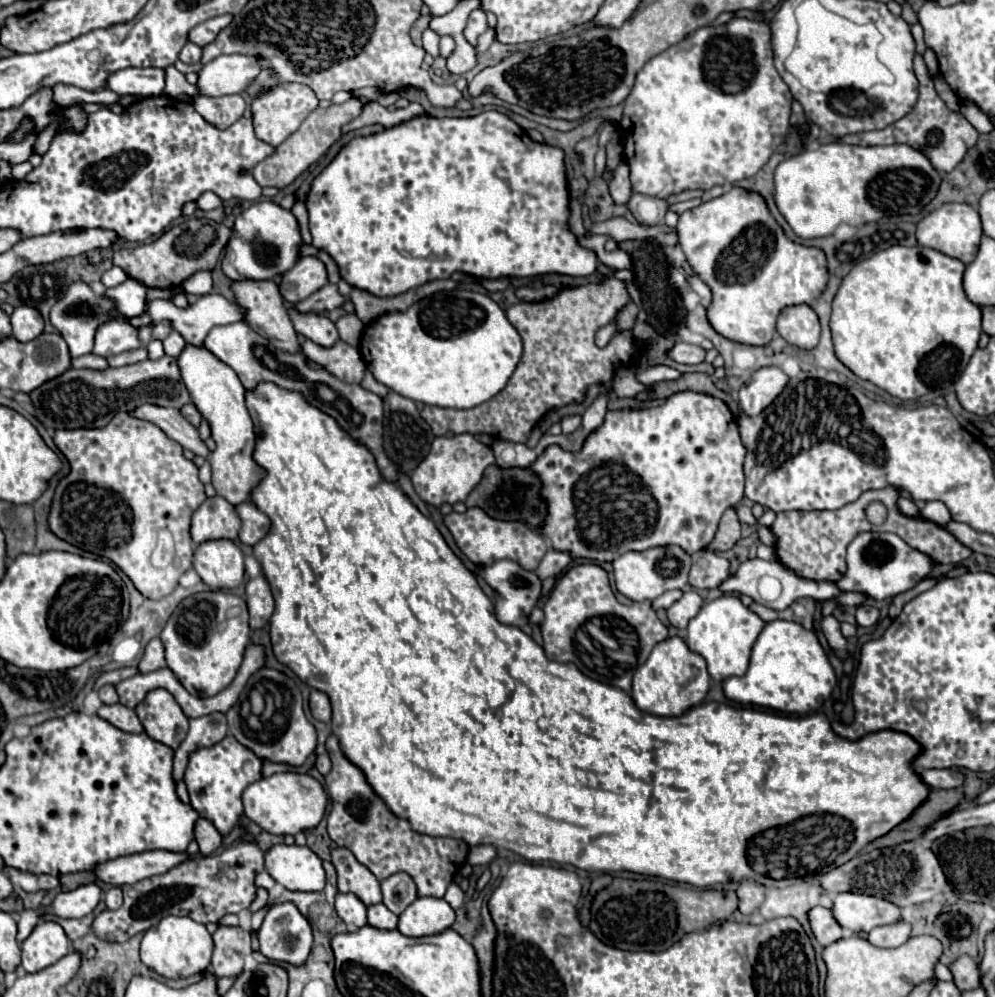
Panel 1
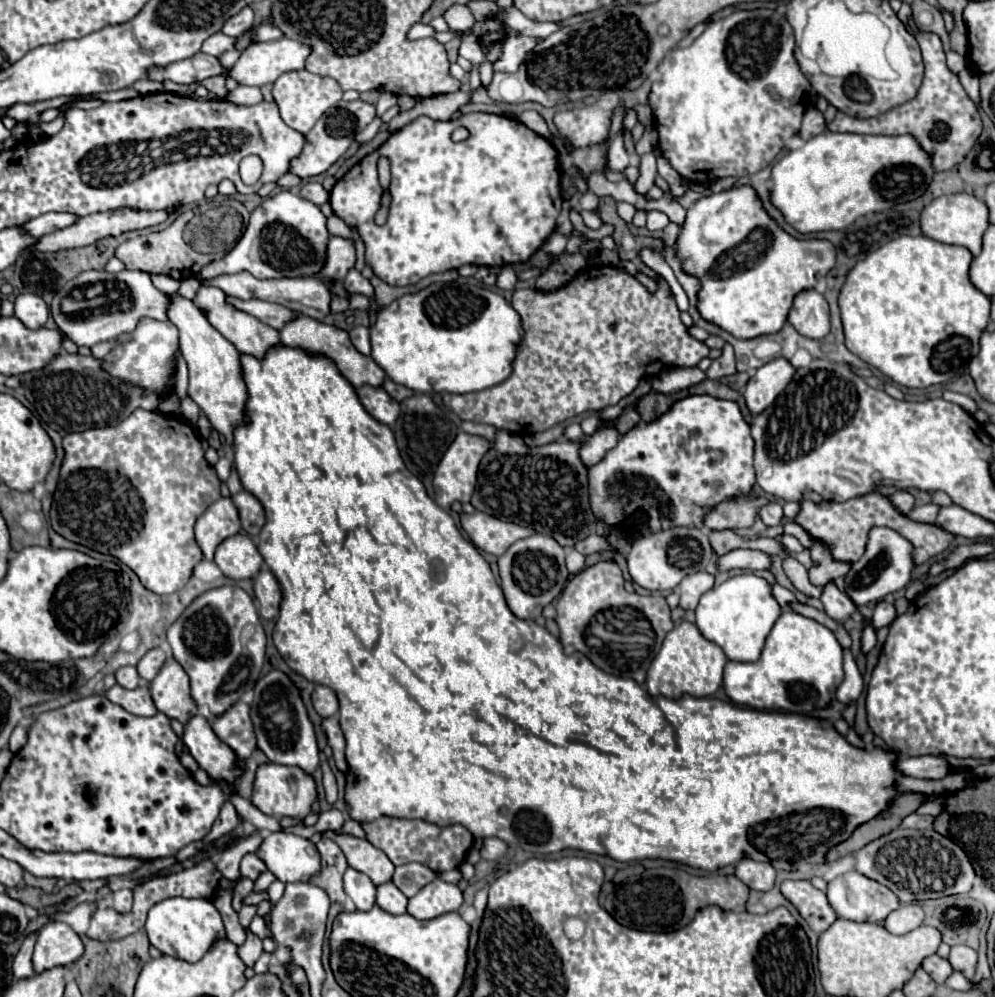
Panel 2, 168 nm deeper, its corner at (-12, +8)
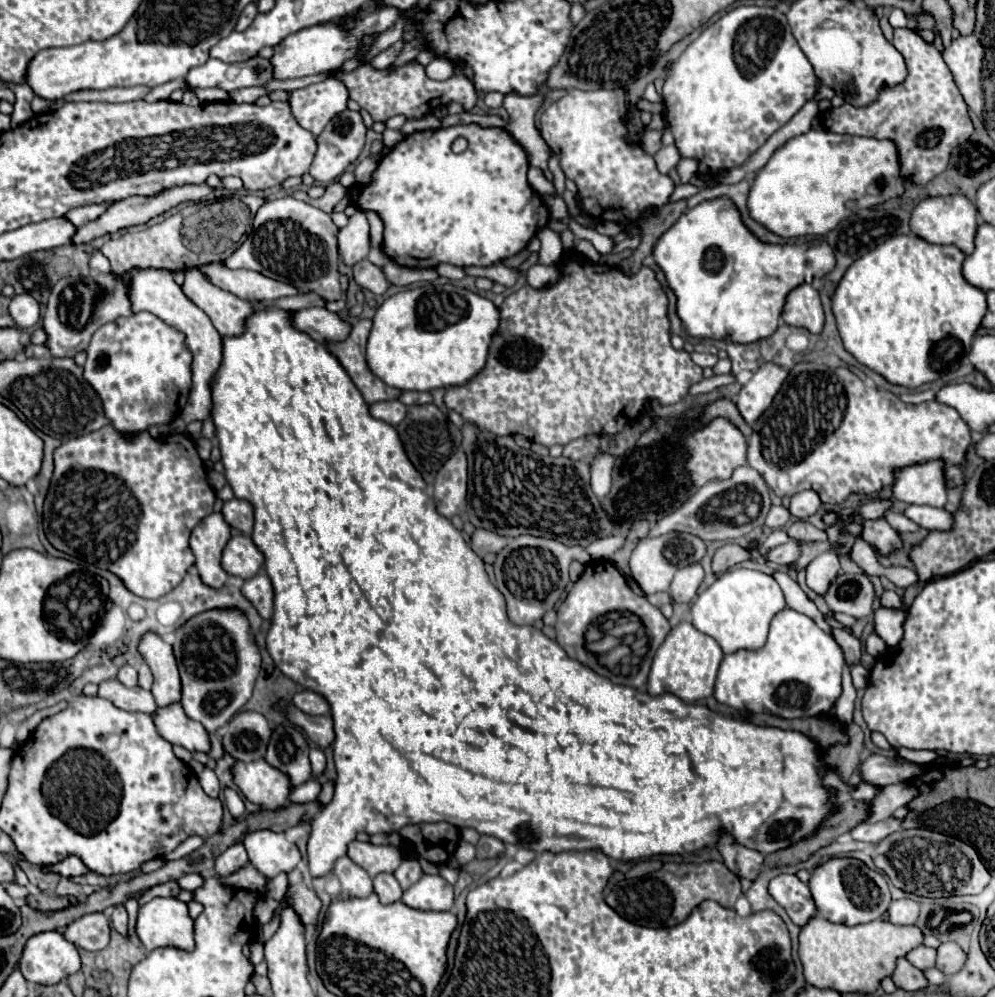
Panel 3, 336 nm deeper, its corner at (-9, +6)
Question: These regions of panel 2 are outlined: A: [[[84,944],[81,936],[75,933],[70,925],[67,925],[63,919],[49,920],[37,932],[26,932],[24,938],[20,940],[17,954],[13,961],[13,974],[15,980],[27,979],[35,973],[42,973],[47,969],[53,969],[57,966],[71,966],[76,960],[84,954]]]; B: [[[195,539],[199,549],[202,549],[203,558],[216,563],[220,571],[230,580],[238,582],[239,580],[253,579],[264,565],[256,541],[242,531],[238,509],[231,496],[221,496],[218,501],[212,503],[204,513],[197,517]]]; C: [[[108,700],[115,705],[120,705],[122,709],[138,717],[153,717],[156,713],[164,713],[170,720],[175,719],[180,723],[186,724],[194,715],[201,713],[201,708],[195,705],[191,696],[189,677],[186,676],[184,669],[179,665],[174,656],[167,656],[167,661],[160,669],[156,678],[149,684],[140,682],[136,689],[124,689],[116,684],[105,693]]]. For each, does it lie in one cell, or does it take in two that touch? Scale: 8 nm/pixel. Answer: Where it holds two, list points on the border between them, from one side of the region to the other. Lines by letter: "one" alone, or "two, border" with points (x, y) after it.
A: two, border (37, 932), (31, 958), (35, 972)
B: two, border (241, 531), (228, 536), (214, 550), (213, 560)
C: two, border (149, 684), (151, 701), (159, 712)

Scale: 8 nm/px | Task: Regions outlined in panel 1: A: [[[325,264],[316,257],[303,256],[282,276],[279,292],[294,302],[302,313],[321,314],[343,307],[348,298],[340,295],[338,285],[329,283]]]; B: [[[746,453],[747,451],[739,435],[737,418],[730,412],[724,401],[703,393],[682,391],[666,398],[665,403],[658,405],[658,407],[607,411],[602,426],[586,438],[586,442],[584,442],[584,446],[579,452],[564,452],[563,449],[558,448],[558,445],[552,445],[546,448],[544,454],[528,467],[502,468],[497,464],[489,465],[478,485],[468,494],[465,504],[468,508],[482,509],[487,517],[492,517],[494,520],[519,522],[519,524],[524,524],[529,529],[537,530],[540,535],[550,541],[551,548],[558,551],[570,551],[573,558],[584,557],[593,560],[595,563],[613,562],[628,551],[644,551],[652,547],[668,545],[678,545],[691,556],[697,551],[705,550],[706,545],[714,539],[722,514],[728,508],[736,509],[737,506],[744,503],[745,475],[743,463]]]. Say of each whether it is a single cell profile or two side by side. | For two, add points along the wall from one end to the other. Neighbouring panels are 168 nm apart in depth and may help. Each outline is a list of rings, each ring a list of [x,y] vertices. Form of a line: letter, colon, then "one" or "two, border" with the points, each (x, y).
A: two, border (329, 283), (312, 292), (296, 305)
B: two, border (530, 466), (541, 480), (541, 493), (548, 503), (544, 526), (536, 529)

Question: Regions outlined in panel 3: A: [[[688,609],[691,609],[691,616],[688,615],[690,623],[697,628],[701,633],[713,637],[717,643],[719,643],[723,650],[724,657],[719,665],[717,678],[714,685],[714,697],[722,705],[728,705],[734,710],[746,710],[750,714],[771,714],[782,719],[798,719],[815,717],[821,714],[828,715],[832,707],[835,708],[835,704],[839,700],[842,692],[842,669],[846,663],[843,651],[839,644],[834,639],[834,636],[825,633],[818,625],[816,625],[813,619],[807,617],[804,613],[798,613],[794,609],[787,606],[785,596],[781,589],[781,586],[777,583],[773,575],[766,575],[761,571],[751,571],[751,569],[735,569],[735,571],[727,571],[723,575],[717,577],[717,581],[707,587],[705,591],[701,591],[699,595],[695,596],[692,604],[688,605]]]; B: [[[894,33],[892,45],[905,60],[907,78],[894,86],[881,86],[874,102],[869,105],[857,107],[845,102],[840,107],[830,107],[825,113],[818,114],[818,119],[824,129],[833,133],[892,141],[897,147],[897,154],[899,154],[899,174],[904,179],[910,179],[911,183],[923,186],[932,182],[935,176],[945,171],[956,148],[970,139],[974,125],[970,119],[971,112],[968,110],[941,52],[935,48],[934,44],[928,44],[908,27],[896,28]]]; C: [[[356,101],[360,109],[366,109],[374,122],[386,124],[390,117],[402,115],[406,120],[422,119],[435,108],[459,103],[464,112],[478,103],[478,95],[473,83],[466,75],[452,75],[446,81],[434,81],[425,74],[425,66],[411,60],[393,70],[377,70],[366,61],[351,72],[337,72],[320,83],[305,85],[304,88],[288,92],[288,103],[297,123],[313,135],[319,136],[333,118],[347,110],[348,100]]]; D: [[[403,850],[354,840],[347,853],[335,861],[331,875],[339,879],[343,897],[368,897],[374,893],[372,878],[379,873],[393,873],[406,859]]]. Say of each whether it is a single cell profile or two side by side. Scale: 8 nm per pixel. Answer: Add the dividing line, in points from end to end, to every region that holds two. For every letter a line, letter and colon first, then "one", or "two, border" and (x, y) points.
A: two, border (787, 606), (770, 621), (766, 641), (759, 648), (743, 648), (724, 654)
B: one
C: two, border (335, 76), (346, 86), (350, 97)
D: two, border (346, 853), (359, 865), (372, 877)

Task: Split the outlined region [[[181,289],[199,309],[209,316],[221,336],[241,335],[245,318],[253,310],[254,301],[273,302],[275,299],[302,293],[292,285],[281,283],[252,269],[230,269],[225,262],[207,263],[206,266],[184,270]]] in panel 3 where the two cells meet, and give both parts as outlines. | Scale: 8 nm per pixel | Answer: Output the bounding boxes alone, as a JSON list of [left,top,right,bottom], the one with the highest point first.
[[198,261,302,302],[183,267,253,336]]

